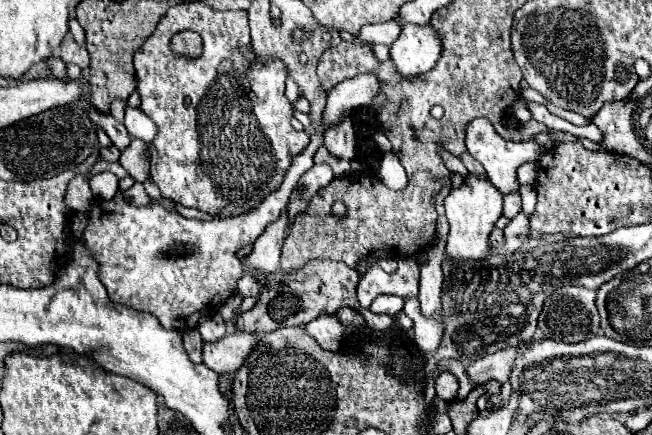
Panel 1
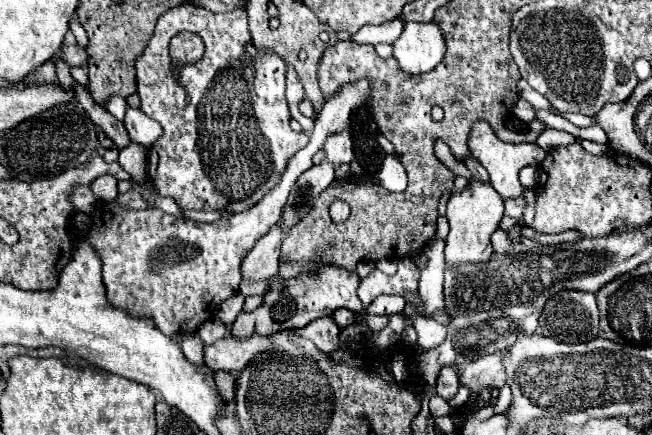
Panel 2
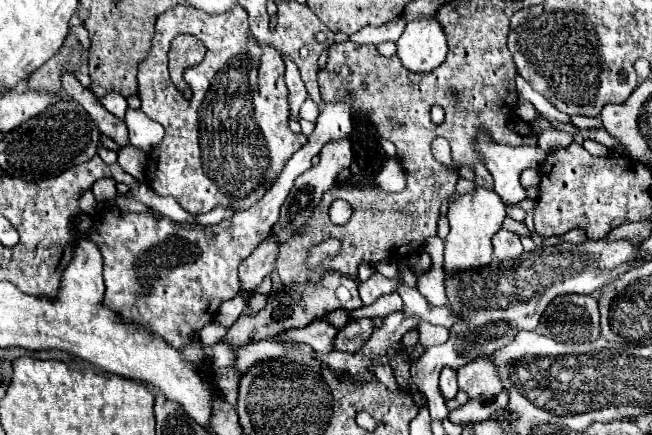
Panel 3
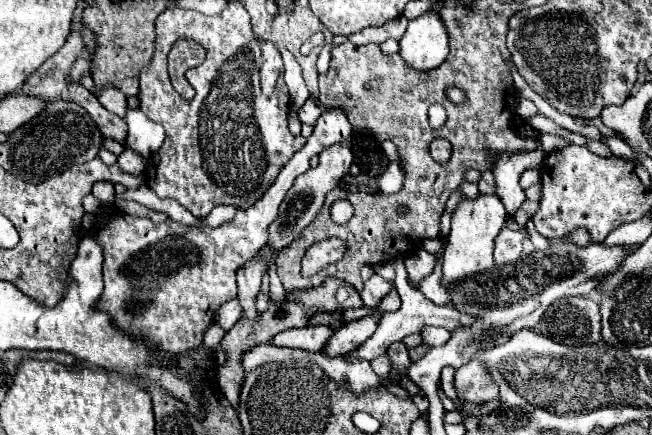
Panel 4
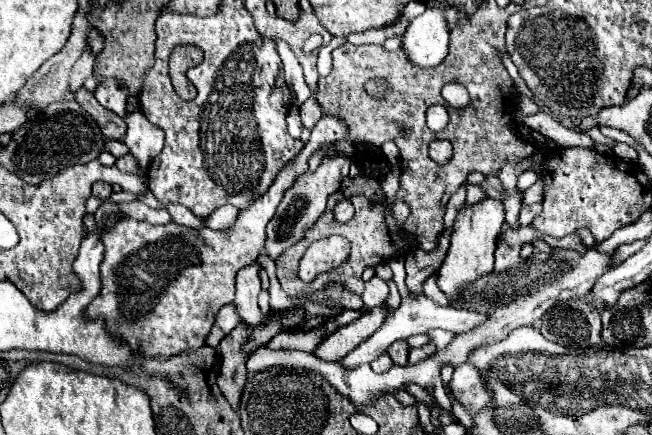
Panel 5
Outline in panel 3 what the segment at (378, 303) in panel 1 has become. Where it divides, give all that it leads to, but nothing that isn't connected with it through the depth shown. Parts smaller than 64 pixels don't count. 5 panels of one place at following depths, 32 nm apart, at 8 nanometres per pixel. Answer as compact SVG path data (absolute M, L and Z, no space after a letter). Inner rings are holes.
M388 294L388 296L382 296L380 300L376 300L376 304L370 304L370 306L364 306L360 310L350 312L350 316L352 316L352 320L388 316L392 312L402 310L402 306L404 306L404 302L402 302L402 298L398 298L398 294Z

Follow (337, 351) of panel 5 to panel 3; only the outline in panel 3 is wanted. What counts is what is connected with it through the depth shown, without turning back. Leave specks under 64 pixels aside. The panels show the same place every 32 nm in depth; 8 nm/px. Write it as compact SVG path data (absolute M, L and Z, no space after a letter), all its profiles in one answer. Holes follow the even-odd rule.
M360 318L360 320L354 320L350 324L346 324L336 340L334 340L334 350L346 350L346 352L358 352L364 342L368 340L368 336L374 332L374 326L372 326L372 320L370 318Z

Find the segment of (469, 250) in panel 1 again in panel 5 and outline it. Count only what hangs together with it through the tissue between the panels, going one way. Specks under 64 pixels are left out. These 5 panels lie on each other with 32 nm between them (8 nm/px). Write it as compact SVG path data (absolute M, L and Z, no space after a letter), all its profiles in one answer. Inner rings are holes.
M486 196L484 200L476 204L462 204L462 208L456 214L454 220L454 232L450 234L450 248L448 256L444 258L444 264L440 268L438 286L442 292L450 298L450 304L456 306L460 302L460 292L470 284L472 280L492 272L494 268L494 244L496 236L502 232L504 226L504 204L500 200L494 200Z

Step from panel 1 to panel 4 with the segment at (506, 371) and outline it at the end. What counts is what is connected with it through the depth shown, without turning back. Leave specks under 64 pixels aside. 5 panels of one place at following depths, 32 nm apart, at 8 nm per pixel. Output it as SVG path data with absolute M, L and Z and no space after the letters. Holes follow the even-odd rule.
M470 360L466 366L456 370L456 390L466 402L476 402L480 406L496 400L500 392L488 368L476 360Z

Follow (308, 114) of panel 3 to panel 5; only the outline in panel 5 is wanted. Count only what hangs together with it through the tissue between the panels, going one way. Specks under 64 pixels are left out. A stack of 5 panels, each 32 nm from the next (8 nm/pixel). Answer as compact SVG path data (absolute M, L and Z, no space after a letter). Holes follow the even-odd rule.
M310 96L310 98L300 106L302 124L304 124L306 128L314 128L314 124L320 120L320 116L322 116L320 104L314 100L314 96Z

